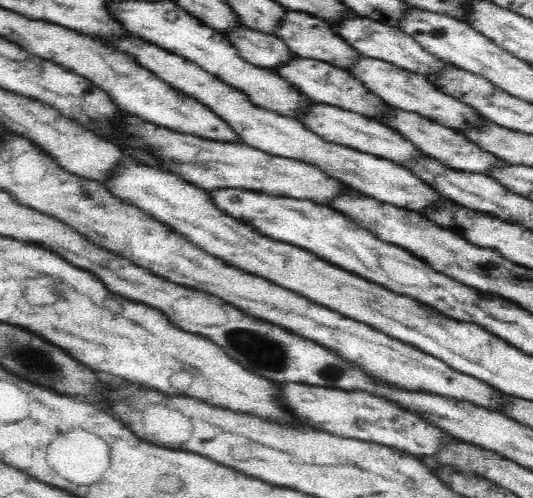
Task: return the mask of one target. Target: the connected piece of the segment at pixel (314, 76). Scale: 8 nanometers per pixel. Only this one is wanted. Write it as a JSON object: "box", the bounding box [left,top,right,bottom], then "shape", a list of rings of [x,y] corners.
{"box":[273,56,389,121],"shape":[[[297,56],[296,59],[291,59],[290,63],[284,63],[282,67],[274,68],[273,71],[278,73],[280,77],[284,77],[291,85],[296,85],[313,102],[337,106],[342,110],[349,110],[370,120],[380,121],[389,107],[386,101],[382,100],[376,93],[372,93],[354,75],[317,59],[304,59]]]}

